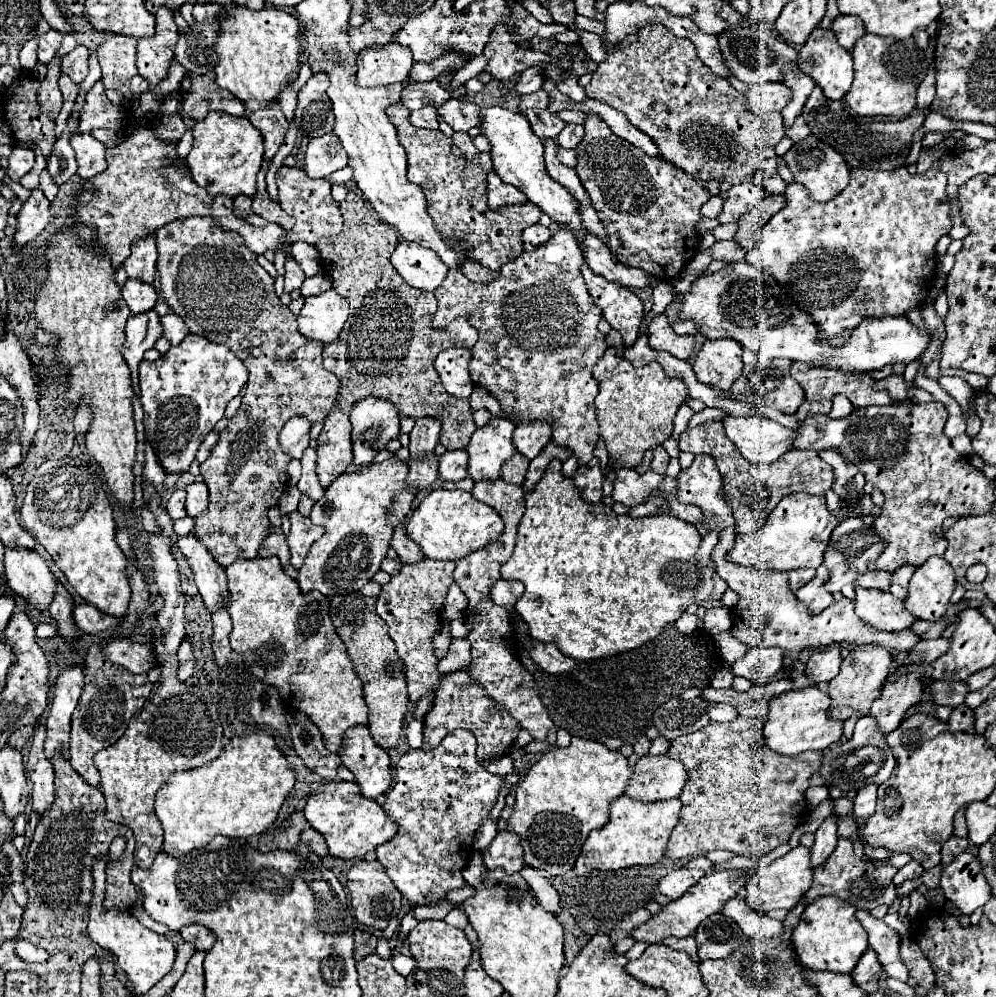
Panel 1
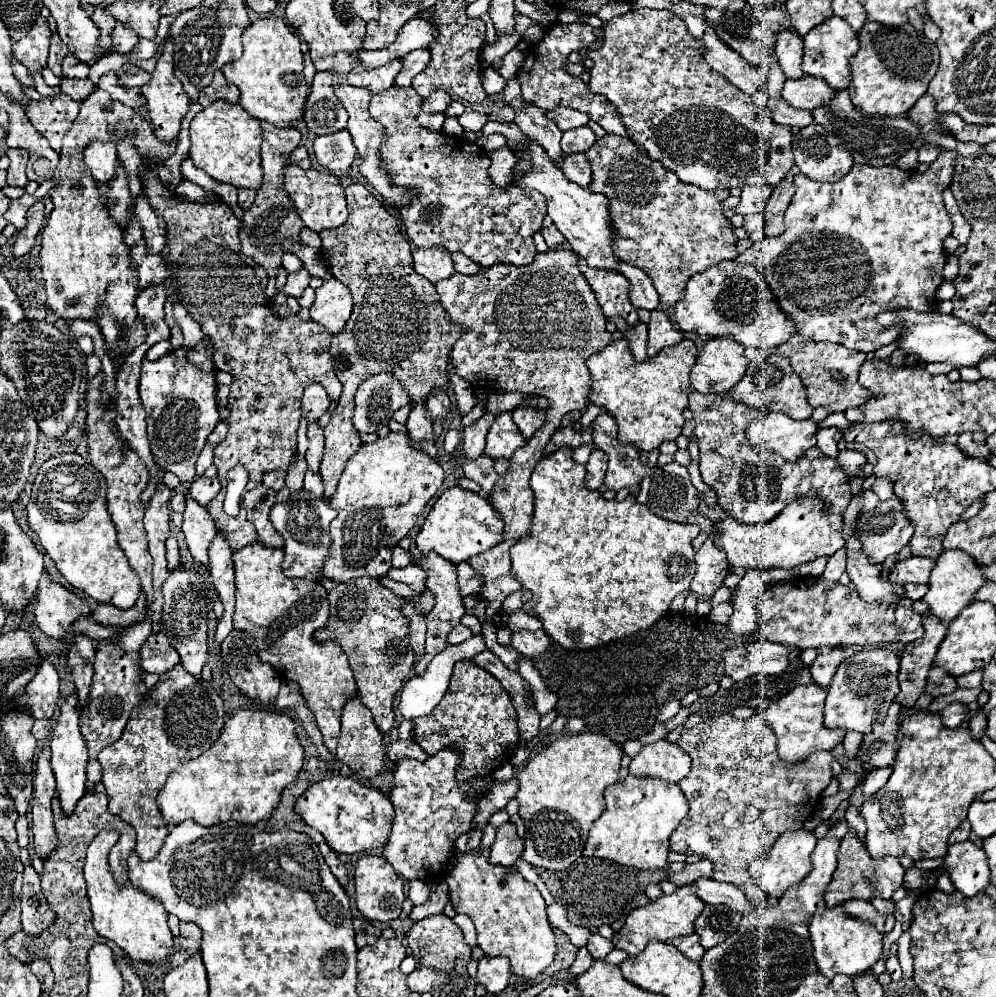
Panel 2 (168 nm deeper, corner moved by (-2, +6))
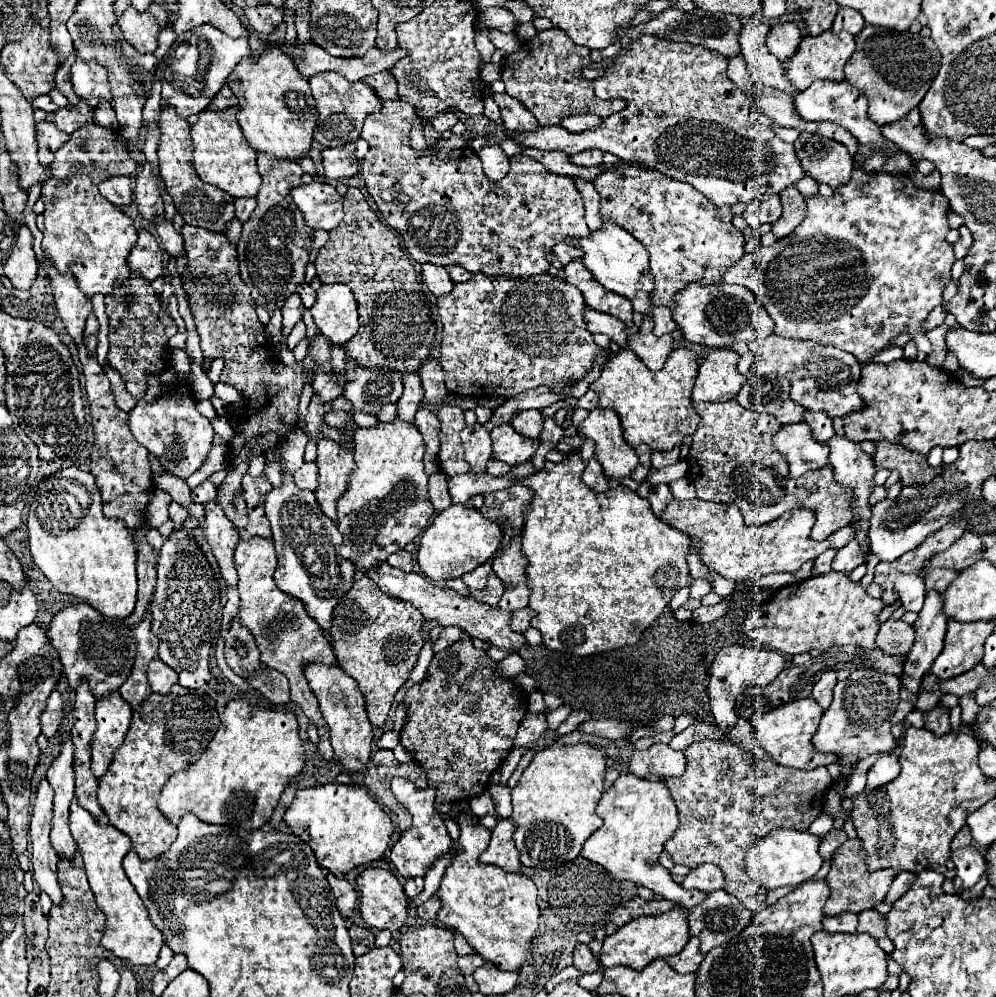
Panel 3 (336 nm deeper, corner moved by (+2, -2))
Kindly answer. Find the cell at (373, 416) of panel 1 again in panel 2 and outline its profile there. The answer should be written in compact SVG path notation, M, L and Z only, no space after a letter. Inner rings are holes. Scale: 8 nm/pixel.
M379 373L359 385L355 393L353 425L359 433L377 433L379 427L389 425L393 411L407 403L407 393L399 387L399 381L387 373Z

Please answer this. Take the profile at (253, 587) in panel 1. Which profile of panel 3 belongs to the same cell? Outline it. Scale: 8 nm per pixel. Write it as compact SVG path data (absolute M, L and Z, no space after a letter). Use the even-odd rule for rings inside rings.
M251 537L247 541L239 541L235 547L235 567L239 571L239 595L241 595L241 623L253 633L257 647L261 651L261 663L281 671L291 683L291 701L301 705L305 715L319 729L319 751L325 759L333 759L333 747L329 741L327 723L321 717L319 703L315 693L309 689L309 683L303 675L303 667L307 663L325 663L335 665L335 655L329 641L319 635L319 627L315 621L303 611L303 603L291 599L287 593L281 593L273 581L273 573L277 567L277 555L273 547L273 539Z

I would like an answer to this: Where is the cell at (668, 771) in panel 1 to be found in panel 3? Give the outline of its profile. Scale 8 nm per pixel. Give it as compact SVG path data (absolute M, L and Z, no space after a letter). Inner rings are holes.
M653 743L645 751L635 751L629 761L629 771L637 777L645 777L647 773L655 773L661 777L683 775L685 771L685 755L681 751L671 749L663 743Z

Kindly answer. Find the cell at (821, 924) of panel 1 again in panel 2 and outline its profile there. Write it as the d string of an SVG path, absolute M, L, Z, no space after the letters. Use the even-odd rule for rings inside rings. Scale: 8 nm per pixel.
M835 905L831 909L827 907L823 913L815 913L809 923L809 937L813 943L813 957L819 967L819 973L829 979L833 979L837 973L849 977L865 973L873 967L877 959L881 959L883 953L883 935L875 929L875 925L847 915L841 905Z

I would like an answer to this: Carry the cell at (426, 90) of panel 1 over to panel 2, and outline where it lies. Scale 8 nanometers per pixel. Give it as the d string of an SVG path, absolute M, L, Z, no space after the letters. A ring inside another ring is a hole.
M433 91L429 97L425 97L421 101L421 109L427 113L437 113L437 111L445 111L447 105L451 103L451 97L445 91Z

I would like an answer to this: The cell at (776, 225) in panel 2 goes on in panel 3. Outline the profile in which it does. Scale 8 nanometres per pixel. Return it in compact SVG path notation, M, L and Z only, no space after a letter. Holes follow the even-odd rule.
M787 187L779 195L783 203L783 215L779 221L773 223L773 233L777 239L783 239L803 221L807 205L805 205L805 197L795 187Z

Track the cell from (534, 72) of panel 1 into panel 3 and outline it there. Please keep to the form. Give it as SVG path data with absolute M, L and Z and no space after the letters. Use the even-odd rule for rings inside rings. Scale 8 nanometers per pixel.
M507 93L493 95L493 101L499 105L501 119L509 131L513 131L513 129L531 131L531 127L539 125L539 123L535 123L535 119L531 119L529 111L517 99L511 99Z

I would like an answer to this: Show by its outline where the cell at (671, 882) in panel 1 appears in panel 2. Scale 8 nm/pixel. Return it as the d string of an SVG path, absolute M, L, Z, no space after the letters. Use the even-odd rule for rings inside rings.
M701 859L699 863L693 863L693 865L685 865L683 871L679 873L669 873L669 881L677 887L683 887L683 885L689 885L701 877L711 877L711 871L713 871L713 865L711 861L707 859Z

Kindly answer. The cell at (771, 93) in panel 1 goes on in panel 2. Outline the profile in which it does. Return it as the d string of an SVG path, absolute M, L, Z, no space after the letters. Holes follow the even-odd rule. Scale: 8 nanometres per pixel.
M803 77L797 81L787 79L783 83L783 91L781 97L797 109L815 109L819 105L823 105L825 101L829 101L829 95L835 93L835 89L827 87L827 83L823 83L817 77Z

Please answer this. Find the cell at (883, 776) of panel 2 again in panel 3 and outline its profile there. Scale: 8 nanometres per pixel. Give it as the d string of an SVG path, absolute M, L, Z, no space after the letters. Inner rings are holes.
M885 753L881 755L871 771L869 771L869 779L867 779L867 787L869 789L875 789L875 787L881 787L889 781L893 781L901 771L901 765L899 765L899 757L895 753Z

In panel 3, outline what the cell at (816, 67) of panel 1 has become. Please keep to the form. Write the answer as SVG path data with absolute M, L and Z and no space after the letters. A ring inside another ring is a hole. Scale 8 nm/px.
M825 31L817 37L803 37L797 53L783 61L783 69L785 69L785 77L795 85L797 91L807 89L815 79L831 79L831 81L843 81L843 67L847 63L847 59L853 55L855 51L855 39L851 33L841 31L839 35L835 35L833 31Z

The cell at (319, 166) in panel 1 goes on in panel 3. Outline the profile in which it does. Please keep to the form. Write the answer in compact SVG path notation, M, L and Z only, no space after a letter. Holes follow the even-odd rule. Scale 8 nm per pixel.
M347 143L347 147L323 149L323 169L327 179L349 179L359 171L359 163L355 157L355 143Z

